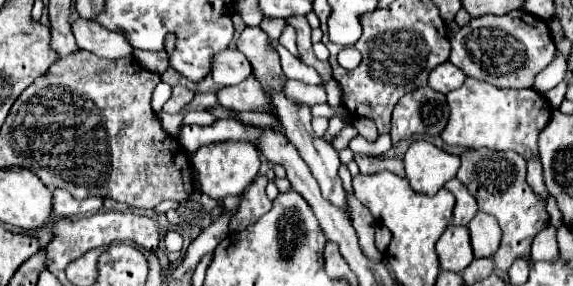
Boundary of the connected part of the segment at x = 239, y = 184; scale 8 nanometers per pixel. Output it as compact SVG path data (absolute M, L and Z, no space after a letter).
M215 143L215 145L199 147L193 153L191 161L199 173L201 191L217 201L243 195L259 173L259 153L249 143Z

